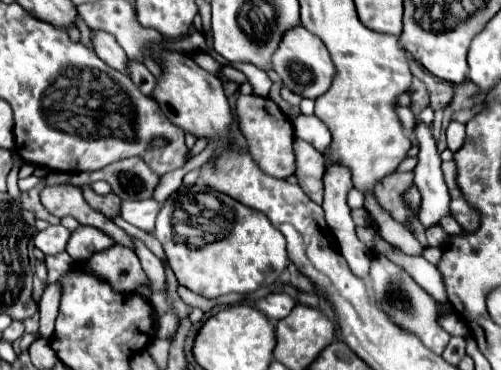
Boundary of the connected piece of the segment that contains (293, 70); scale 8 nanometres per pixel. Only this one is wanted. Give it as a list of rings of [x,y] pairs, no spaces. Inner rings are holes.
[[[303,26],[289,30],[283,36],[283,42],[279,44],[279,50],[275,52],[273,66],[289,90],[295,90],[295,94],[301,94],[303,98],[311,98],[311,100],[317,100],[321,94],[325,94],[331,88],[333,78],[337,74],[333,60],[331,60],[327,48],[323,46],[323,42],[319,42],[319,38],[315,38],[315,34],[303,30]]]

